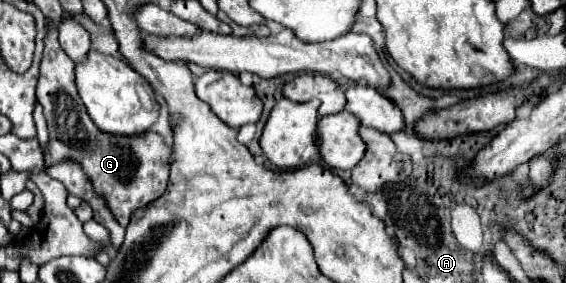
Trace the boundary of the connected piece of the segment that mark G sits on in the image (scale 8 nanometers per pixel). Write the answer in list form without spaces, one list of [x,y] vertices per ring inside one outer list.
[[[49,21],[45,35],[45,49],[41,59],[41,75],[37,85],[37,101],[43,105],[43,115],[49,125],[49,145],[43,149],[45,165],[55,165],[67,157],[79,161],[83,171],[93,181],[97,193],[103,193],[115,219],[127,227],[135,209],[161,197],[169,181],[171,149],[159,133],[145,133],[137,137],[113,137],[95,127],[89,119],[85,105],[75,89],[75,63],[59,47],[57,27]]]

